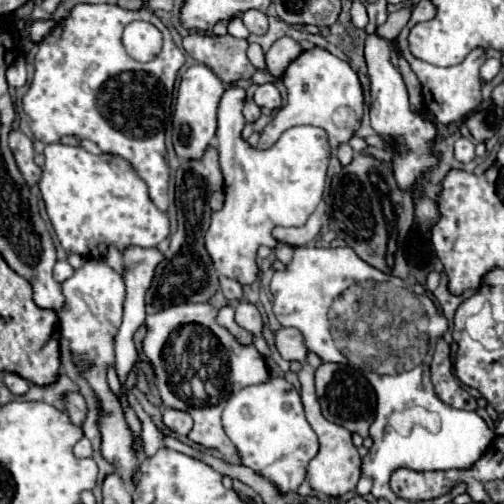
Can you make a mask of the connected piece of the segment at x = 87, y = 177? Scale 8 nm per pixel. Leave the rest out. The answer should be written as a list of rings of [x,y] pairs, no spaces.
[[[60,142],[48,144],[44,148],[44,156],[46,156],[46,166],[42,172],[40,190],[42,190],[48,218],[56,230],[60,244],[68,254],[76,252],[92,260],[92,258],[102,258],[110,244],[116,244],[118,250],[124,250],[126,246],[150,248],[150,246],[158,246],[170,234],[168,216],[162,214],[150,202],[146,184],[138,178],[138,174],[134,174],[134,170],[130,170],[130,164],[126,160],[110,154],[94,156],[80,146],[64,146]]]

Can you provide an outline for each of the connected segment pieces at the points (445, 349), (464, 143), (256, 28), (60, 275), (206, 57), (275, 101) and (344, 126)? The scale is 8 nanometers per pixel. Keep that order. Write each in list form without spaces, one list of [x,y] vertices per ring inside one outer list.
[[[438,338],[436,342],[430,374],[432,374],[432,384],[436,388],[436,394],[442,398],[442,402],[462,410],[476,410],[476,398],[468,394],[468,390],[458,382],[458,378],[452,372],[450,346],[444,342],[444,338]]]
[[[458,138],[454,142],[454,156],[460,162],[470,162],[474,158],[474,144],[468,138]]]
[[[246,10],[242,14],[242,20],[244,20],[244,26],[250,30],[250,34],[266,34],[268,32],[268,16],[260,10]]]
[[[58,260],[54,266],[54,280],[56,282],[64,282],[66,278],[70,278],[74,274],[74,268],[66,262],[66,260]]]
[[[190,32],[182,40],[182,46],[192,58],[210,66],[214,74],[226,84],[252,78],[256,72],[256,68],[248,62],[246,56],[248,42],[230,34],[212,36],[202,32]]]
[[[262,84],[254,92],[254,102],[258,106],[266,106],[270,110],[276,110],[282,106],[282,96],[280,96],[276,84]]]
[[[314,46],[302,52],[294,62],[290,62],[290,66],[282,74],[282,82],[286,88],[286,106],[282,106],[278,114],[272,118],[272,122],[264,128],[258,148],[270,148],[280,138],[280,134],[292,126],[300,126],[300,124],[320,126],[328,132],[328,140],[332,148],[328,176],[338,174],[342,170],[342,164],[336,158],[336,148],[354,136],[362,120],[364,100],[362,100],[362,88],[356,72],[350,68],[348,62],[336,58],[324,48]]]

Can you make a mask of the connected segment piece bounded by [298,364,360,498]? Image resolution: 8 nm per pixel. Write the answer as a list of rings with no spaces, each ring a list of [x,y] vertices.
[[[302,364],[302,370],[298,372],[298,378],[300,378],[301,382],[299,393],[302,396],[302,402],[304,402],[304,408],[306,408],[306,418],[308,418],[310,426],[316,430],[318,440],[320,440],[320,450],[310,460],[310,466],[308,466],[308,482],[310,482],[314,492],[318,492],[322,496],[328,496],[328,498],[340,498],[340,496],[344,496],[348,492],[354,492],[354,488],[356,488],[356,484],[360,480],[360,474],[358,474],[360,454],[356,450],[356,446],[352,444],[350,432],[346,428],[334,424],[334,422],[328,422],[322,416],[320,404],[316,400],[314,368],[308,366],[308,364]]]

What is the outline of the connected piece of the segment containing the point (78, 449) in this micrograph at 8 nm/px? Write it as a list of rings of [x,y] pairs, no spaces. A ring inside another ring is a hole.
[[[86,436],[76,442],[76,446],[74,446],[74,456],[76,456],[76,458],[88,458],[88,456],[92,456],[92,446],[90,446],[90,440],[88,440]]]

